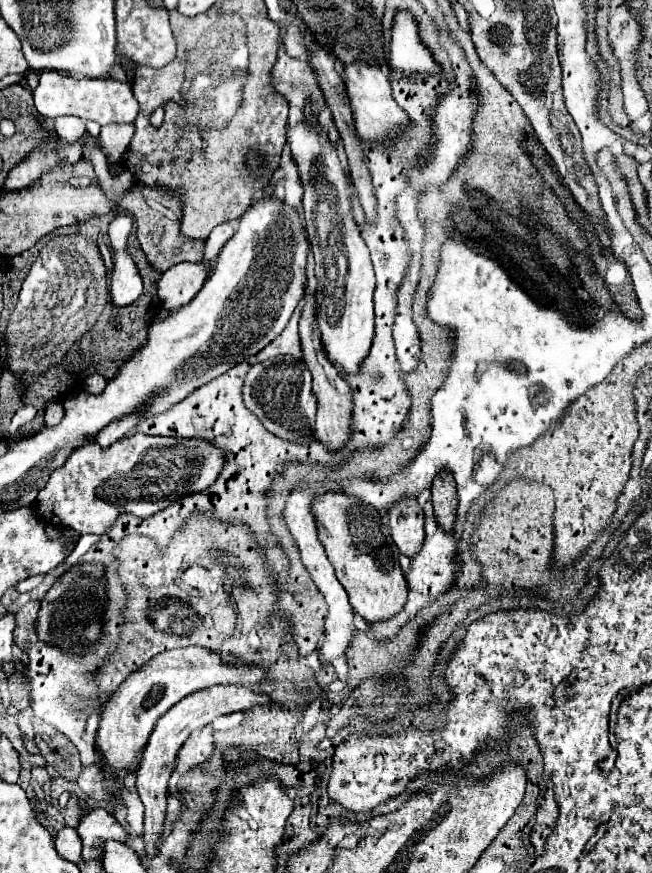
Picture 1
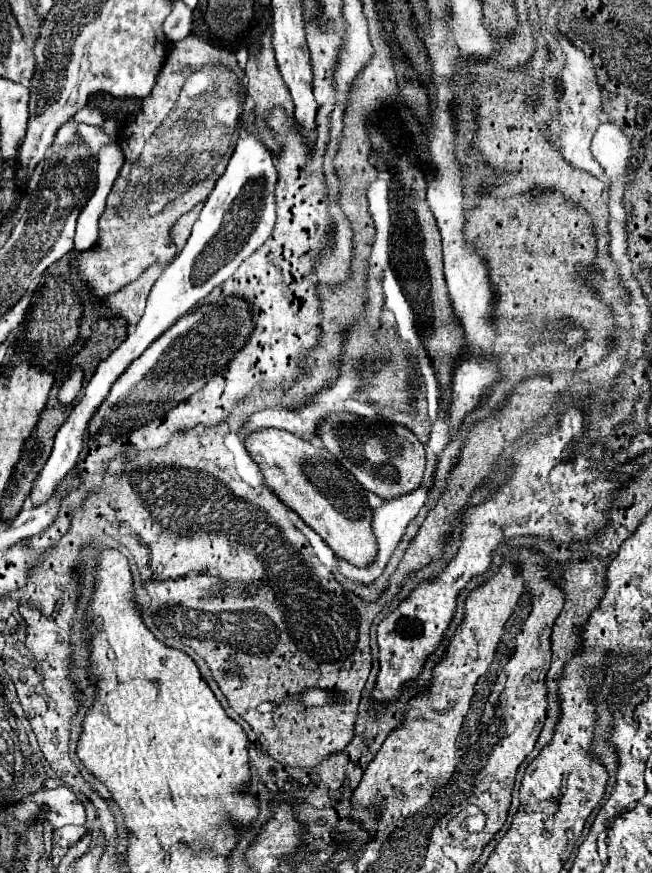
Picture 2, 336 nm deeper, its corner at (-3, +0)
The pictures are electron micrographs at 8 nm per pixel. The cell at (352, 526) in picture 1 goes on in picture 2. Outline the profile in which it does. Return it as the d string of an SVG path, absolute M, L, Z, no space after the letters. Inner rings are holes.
M262 428L246 436L246 450L260 466L264 484L320 534L336 556L346 558L354 566L368 566L374 560L376 540L370 528L372 510L366 502L364 488L326 448L286 430Z

